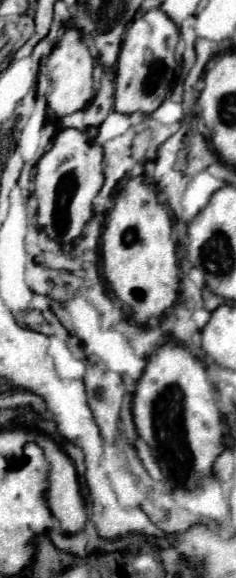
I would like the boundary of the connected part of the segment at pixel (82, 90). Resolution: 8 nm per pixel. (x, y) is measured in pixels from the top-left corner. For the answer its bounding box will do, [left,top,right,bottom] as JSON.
[45,29,95,119]

